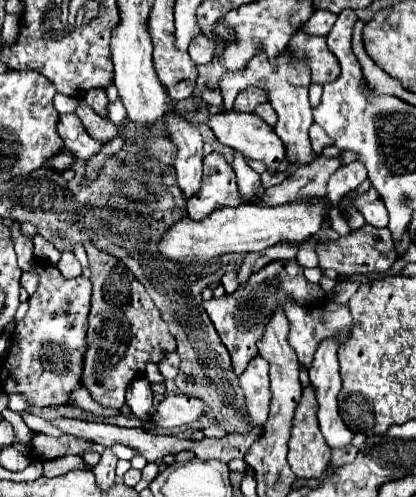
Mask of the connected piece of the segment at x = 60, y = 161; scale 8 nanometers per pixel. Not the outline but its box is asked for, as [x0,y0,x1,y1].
[49,151,75,171]

